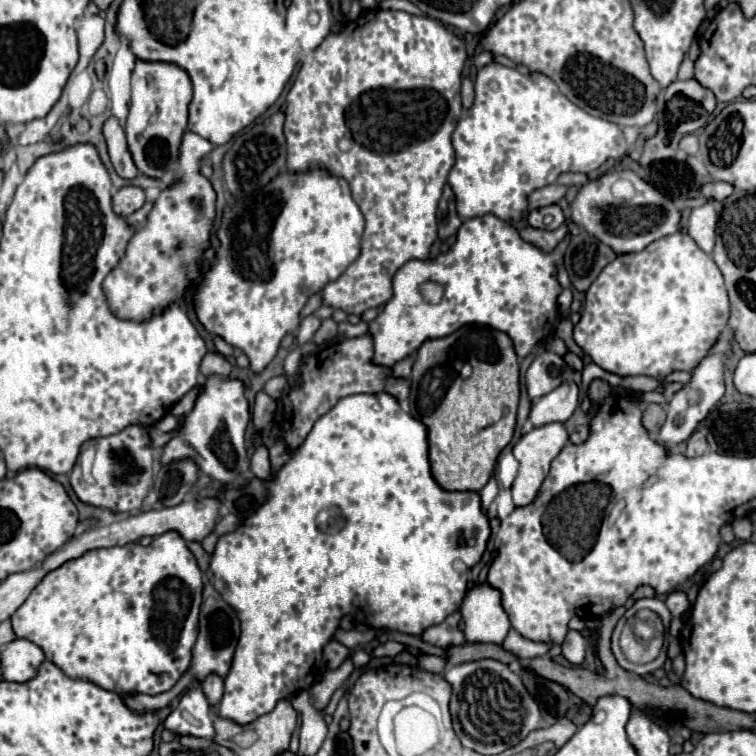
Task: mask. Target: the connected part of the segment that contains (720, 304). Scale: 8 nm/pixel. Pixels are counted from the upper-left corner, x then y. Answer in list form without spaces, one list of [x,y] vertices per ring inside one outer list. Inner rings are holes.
[[[678,232],[678,234],[666,236],[666,238],[660,238],[660,240],[652,242],[652,244],[648,244],[640,252],[616,256],[616,260],[610,262],[600,272],[600,276],[592,282],[592,286],[586,292],[586,300],[584,300],[580,322],[574,326],[574,340],[606,372],[614,372],[614,374],[618,374],[622,378],[626,378],[626,376],[638,376],[638,374],[654,376],[654,378],[664,378],[666,374],[670,374],[674,370],[688,370],[690,372],[692,368],[696,368],[696,364],[708,354],[710,346],[716,342],[716,336],[720,336],[720,332],[724,332],[724,328],[728,324],[728,318],[730,318],[730,304],[728,304],[728,294],[726,294],[724,280],[722,280],[722,272],[716,268],[716,262],[712,260],[712,256],[708,256],[706,252],[702,252],[698,248],[698,244],[686,232]]]

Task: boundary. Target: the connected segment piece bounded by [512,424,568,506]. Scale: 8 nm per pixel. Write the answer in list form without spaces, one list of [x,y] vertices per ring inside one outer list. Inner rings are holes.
[[[546,424],[544,428],[534,428],[532,432],[528,432],[526,436],[520,438],[520,442],[512,450],[514,458],[520,462],[518,476],[512,482],[512,498],[514,498],[516,506],[526,506],[536,498],[544,478],[548,476],[550,462],[560,454],[560,450],[564,448],[566,442],[568,442],[568,432],[566,432],[564,424]]]

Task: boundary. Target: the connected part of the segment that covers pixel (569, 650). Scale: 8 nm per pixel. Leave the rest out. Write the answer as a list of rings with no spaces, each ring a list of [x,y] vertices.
[[[570,630],[562,642],[562,656],[574,664],[580,666],[586,658],[586,638],[578,630]]]

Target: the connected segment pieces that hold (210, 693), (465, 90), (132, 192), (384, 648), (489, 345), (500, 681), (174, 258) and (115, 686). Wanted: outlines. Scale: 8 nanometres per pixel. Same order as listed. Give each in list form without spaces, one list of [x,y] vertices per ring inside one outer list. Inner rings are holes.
[[[208,674],[202,682],[202,690],[204,690],[208,702],[216,706],[220,702],[222,692],[224,692],[224,680],[218,674]]]
[[[464,78],[464,80],[462,80],[462,106],[464,106],[464,108],[470,108],[470,106],[472,106],[472,100],[474,100],[472,80],[470,80],[470,78]]]
[[[126,186],[126,188],[118,190],[118,194],[114,196],[112,202],[114,202],[114,212],[118,212],[120,216],[130,216],[144,206],[146,196],[144,196],[142,188]]]
[[[388,640],[388,642],[380,644],[380,646],[376,646],[376,648],[372,650],[372,656],[378,656],[378,658],[380,658],[380,656],[396,656],[396,654],[402,652],[402,650],[404,650],[402,644]]]
[[[462,326],[460,330],[444,336],[426,340],[418,352],[410,376],[410,414],[420,420],[428,430],[428,458],[434,480],[444,490],[460,492],[480,492],[490,480],[496,458],[502,448],[512,440],[516,426],[516,408],[518,408],[518,356],[514,352],[512,340],[508,334],[492,330],[488,326]],[[470,362],[472,376],[468,380],[460,378],[462,366]]]
[[[476,660],[452,666],[446,674],[452,684],[450,714],[460,742],[480,754],[500,754],[520,744],[532,730],[542,728],[542,712],[528,694],[520,676],[496,660]]]
[[[194,132],[184,134],[184,144],[180,146],[180,180],[160,192],[146,226],[134,234],[124,258],[104,280],[108,302],[120,318],[144,320],[152,316],[152,312],[160,312],[170,302],[182,300],[190,282],[200,278],[202,250],[208,246],[210,226],[216,216],[216,194],[210,182],[200,176],[198,166],[212,148],[214,144],[210,140]]]
[[[176,532],[156,536],[150,546],[126,544],[86,552],[82,558],[48,572],[26,602],[14,612],[14,634],[42,648],[66,676],[82,678],[120,696],[160,694],[170,690],[192,662],[202,604],[202,572]]]

